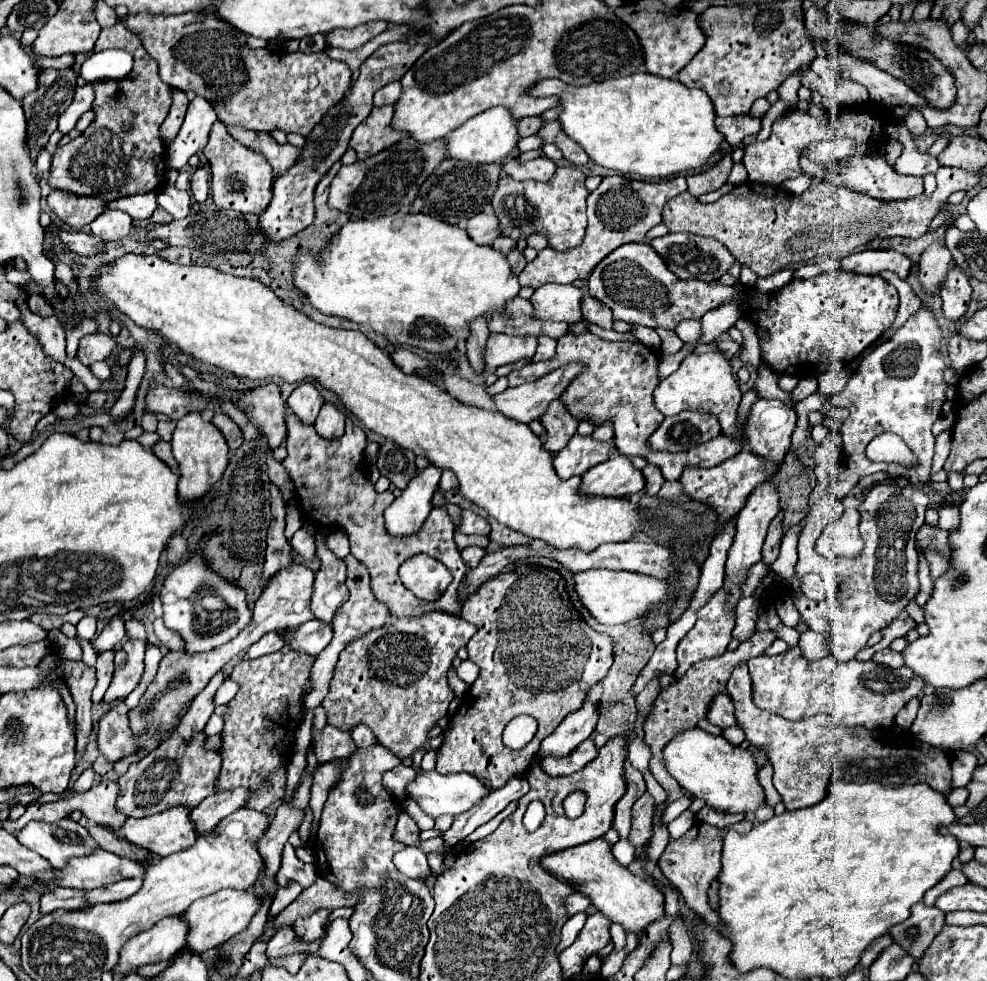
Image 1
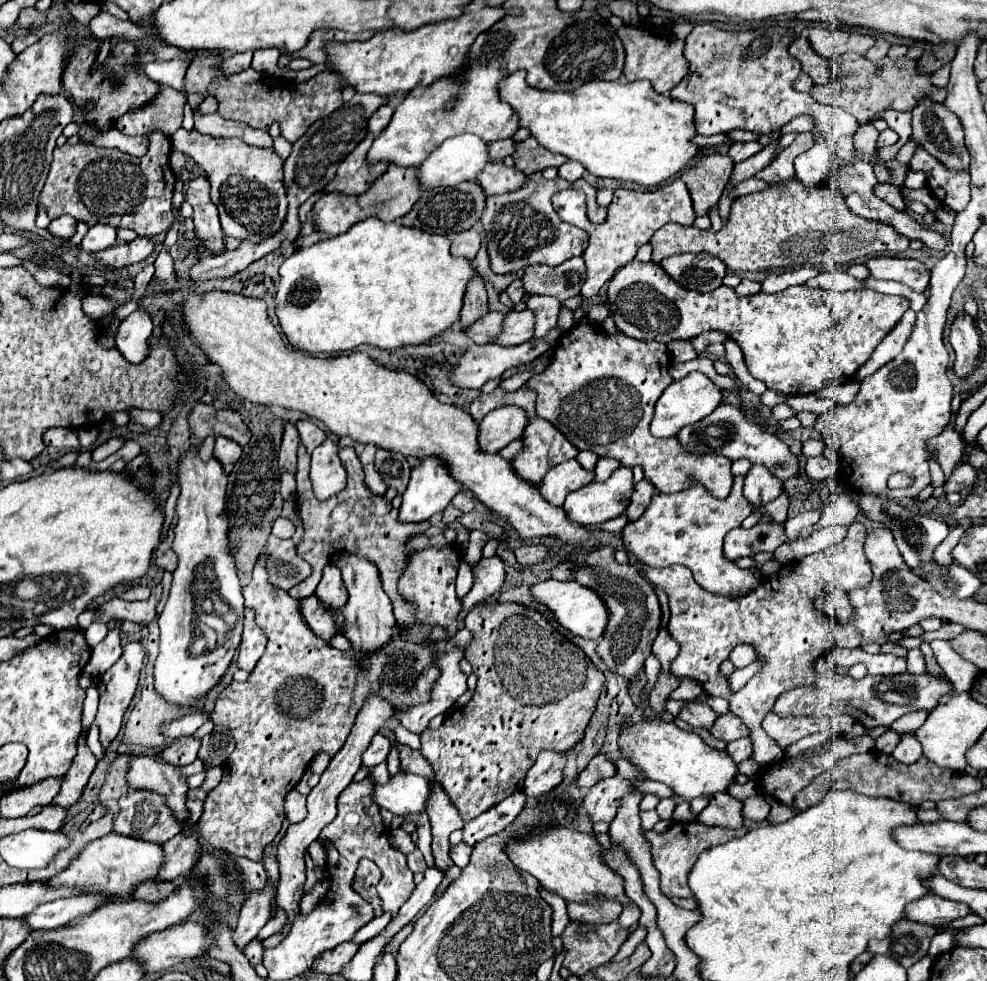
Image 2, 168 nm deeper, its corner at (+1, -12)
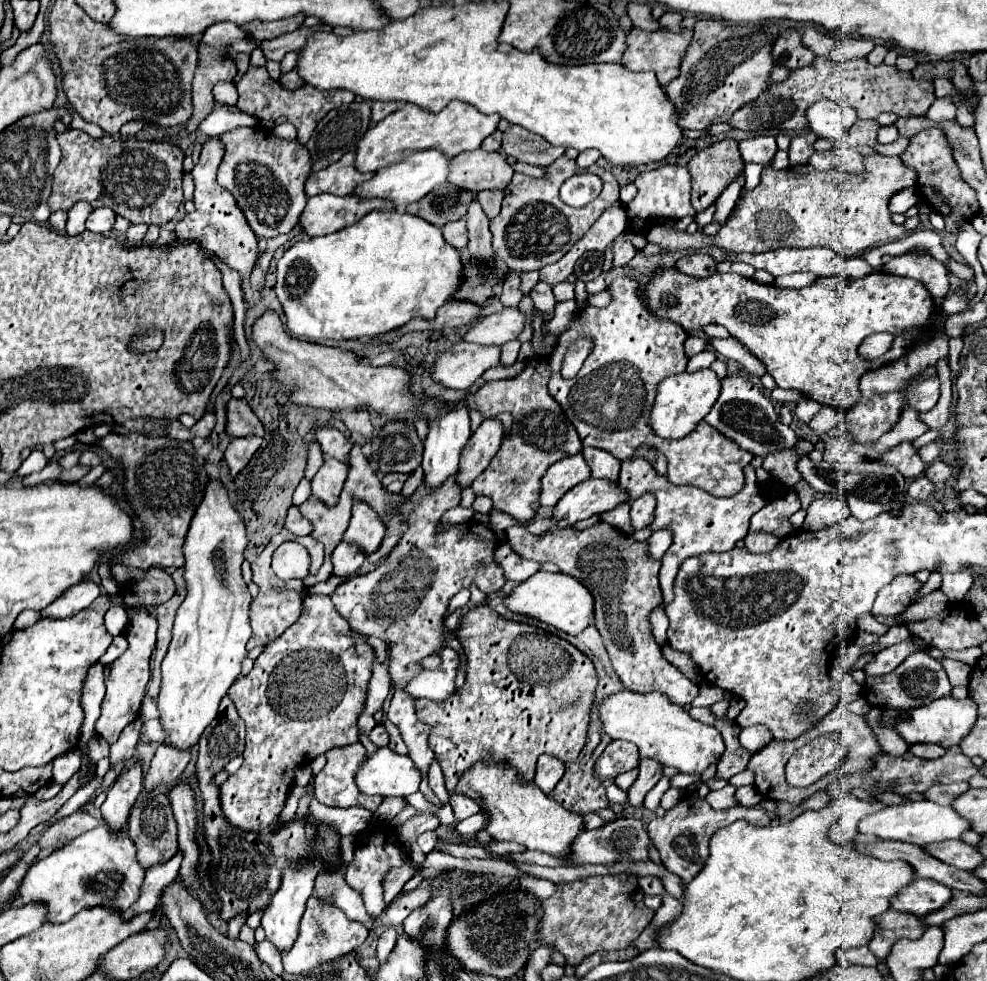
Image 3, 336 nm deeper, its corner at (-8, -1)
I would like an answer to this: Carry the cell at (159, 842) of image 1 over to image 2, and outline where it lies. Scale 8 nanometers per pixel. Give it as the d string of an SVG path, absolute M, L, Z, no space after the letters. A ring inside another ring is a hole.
M110 833L102 839L92 841L76 859L72 859L66 871L58 873L48 883L68 885L68 887L84 885L84 887L90 887L92 893L116 893L120 901L126 901L132 893L132 885L158 875L162 861L164 861L164 849L160 843ZM122 889L126 889L126 895L122 895Z

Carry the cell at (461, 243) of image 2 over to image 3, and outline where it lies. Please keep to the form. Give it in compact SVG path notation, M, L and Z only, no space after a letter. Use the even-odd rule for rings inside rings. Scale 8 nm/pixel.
M457 220L457 222L447 222L443 226L443 238L455 246L457 250L465 248L467 246L467 226L465 226L465 220Z

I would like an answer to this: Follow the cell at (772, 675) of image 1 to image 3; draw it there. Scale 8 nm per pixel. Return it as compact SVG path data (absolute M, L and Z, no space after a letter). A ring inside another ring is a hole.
M913 652L893 672L877 676L877 678L869 678L867 684L863 686L863 696L875 708L907 710L907 708L917 708L917 706L929 704L937 698L949 696L951 690L953 690L953 686L949 684L949 678L947 678L947 672L945 672L943 664L935 658L931 658L927 652Z

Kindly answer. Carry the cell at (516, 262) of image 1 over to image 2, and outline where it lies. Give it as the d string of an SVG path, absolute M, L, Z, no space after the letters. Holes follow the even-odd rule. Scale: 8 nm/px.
M520 279L512 281L512 283L508 285L506 293L508 293L508 297L512 299L512 303L514 303L514 305L516 305L516 303L520 303L520 301L522 301L522 297L524 297L524 289L522 289L522 281L520 281Z

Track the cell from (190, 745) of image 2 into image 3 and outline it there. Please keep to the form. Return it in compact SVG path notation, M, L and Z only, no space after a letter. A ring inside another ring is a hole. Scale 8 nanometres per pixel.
M159 744L149 774L145 776L145 792L153 792L157 786L171 786L189 762L189 752L175 750L173 746Z

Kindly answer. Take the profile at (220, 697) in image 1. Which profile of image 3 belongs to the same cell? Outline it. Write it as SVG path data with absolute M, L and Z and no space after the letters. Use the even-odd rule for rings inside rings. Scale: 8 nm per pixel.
M159 718L143 722L143 726L141 726L141 738L147 740L147 742L163 742L165 734L163 734L163 730L161 730Z

